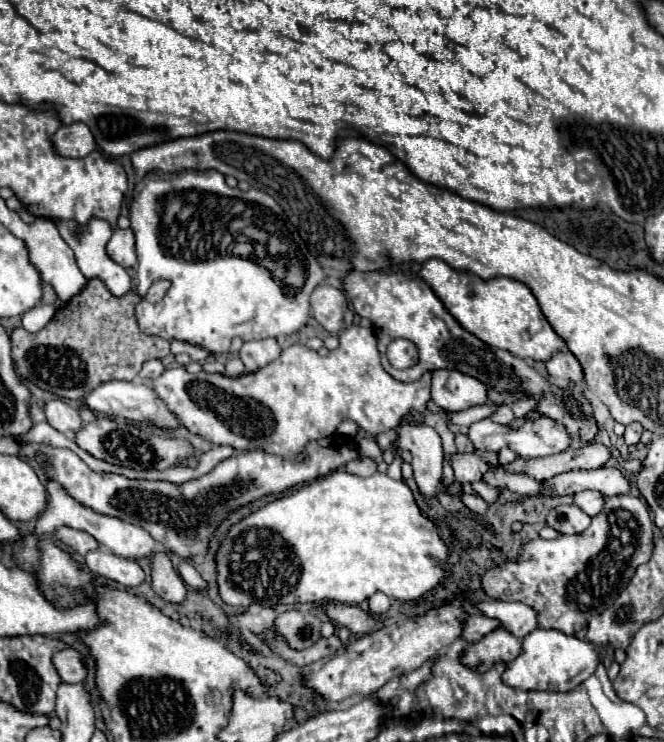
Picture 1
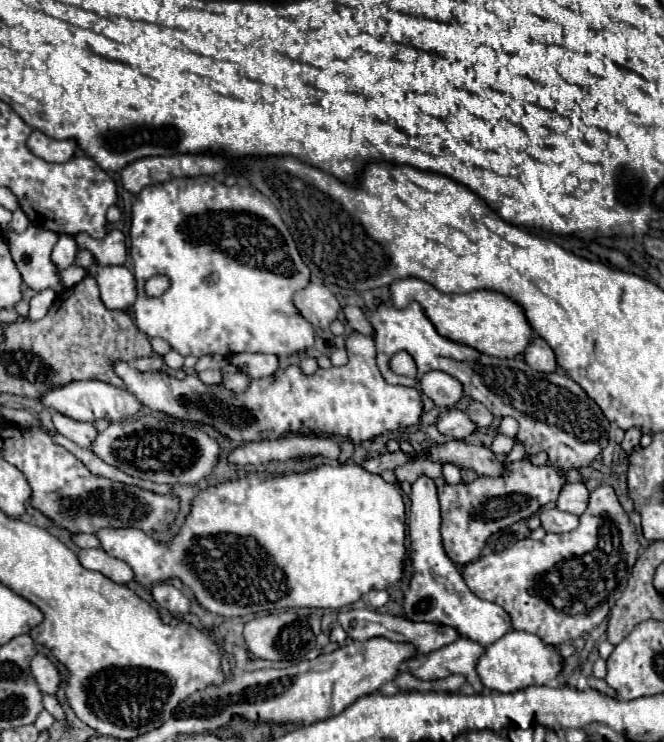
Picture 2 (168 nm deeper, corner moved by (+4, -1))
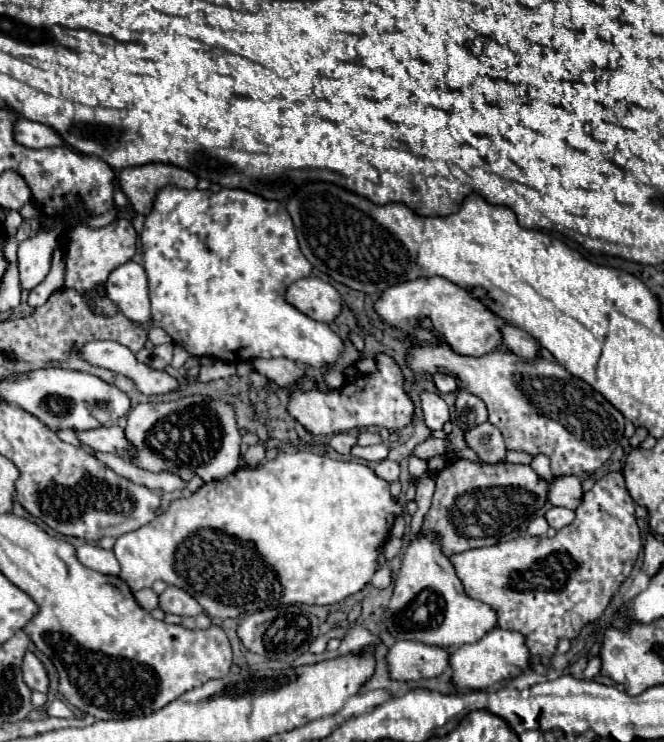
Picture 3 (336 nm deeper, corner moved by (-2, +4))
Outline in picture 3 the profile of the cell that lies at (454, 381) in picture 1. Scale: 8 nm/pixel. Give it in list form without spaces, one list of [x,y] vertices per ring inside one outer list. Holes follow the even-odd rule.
[[[435,373],[433,383],[441,393],[455,393],[459,389],[457,379],[453,375],[447,375],[447,373]]]

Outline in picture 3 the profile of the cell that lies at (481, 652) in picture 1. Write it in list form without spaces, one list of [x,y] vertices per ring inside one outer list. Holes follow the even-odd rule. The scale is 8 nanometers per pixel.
[[[397,641],[389,653],[387,663],[391,677],[397,681],[433,679],[451,667],[449,649],[425,645],[415,641]]]

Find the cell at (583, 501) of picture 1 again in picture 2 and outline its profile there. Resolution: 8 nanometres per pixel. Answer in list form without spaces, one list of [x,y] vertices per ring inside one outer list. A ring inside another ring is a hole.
[[[567,482],[561,488],[561,494],[559,494],[555,504],[557,504],[559,510],[581,516],[587,510],[587,504],[589,504],[589,490],[585,488],[583,482],[573,482],[573,484]]]

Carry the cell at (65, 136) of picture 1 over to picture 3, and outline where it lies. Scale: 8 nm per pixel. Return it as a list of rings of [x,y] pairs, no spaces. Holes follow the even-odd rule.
[[[19,119],[15,123],[15,141],[31,147],[31,149],[45,149],[45,147],[61,147],[65,141],[59,137],[59,133],[43,123],[35,123],[29,119]]]

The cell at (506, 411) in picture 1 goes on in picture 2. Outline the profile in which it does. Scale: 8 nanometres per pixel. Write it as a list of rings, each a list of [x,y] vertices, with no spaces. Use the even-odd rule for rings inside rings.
[[[471,402],[465,412],[467,412],[469,418],[471,418],[477,426],[481,426],[481,428],[485,428],[485,426],[489,426],[489,424],[493,422],[491,412],[489,412],[481,402]]]

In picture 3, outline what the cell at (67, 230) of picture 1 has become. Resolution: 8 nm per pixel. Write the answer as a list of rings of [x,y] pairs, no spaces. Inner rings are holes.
[[[123,263],[107,279],[107,297],[135,323],[149,323],[147,273],[139,263]]]

